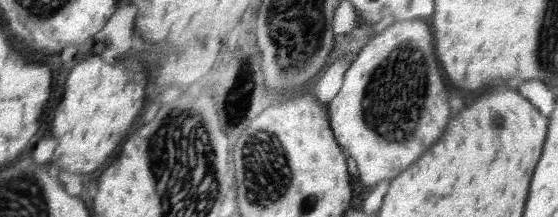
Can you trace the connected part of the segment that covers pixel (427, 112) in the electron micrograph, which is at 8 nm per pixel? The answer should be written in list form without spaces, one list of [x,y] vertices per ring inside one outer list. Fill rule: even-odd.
[[[420,19],[397,20],[382,30],[382,34],[373,34],[344,73],[342,87],[330,101],[330,128],[346,156],[356,160],[359,180],[368,188],[374,187],[380,180],[390,181],[406,171],[424,150],[438,140],[438,136],[442,136],[450,118],[448,88],[440,72],[430,28],[428,22]]]

